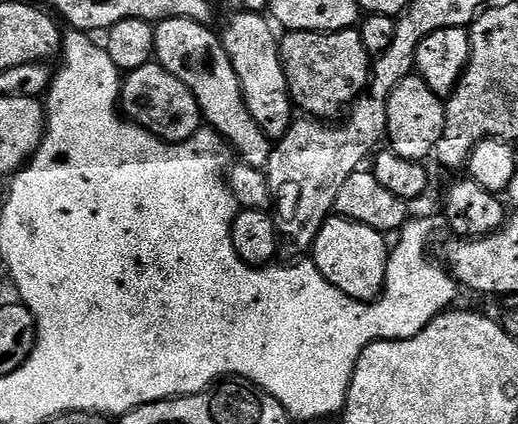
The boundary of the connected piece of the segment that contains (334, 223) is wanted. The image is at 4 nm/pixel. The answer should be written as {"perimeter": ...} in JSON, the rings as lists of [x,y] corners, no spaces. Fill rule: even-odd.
{"perimeter":[[[334,215],[324,223],[316,239],[312,260],[324,279],[344,291],[344,295],[367,303],[377,301],[386,287],[386,272],[390,262],[391,246],[386,245],[386,241],[387,238],[372,227],[364,227],[347,217]]]}

